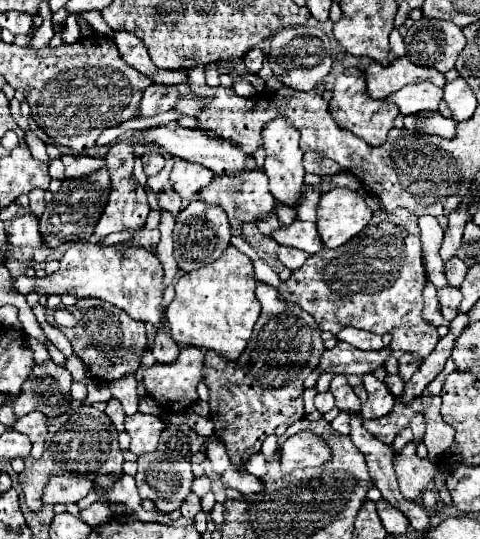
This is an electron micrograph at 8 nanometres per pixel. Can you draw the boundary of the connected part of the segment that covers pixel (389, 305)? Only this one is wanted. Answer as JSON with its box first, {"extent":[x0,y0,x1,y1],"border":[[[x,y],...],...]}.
{"extent":[278,208,438,358],"border":[[[398,208],[394,214],[388,214],[384,210],[376,212],[368,222],[368,226],[360,234],[356,234],[352,242],[346,242],[336,250],[322,248],[318,254],[312,254],[300,270],[292,272],[292,276],[278,286],[278,292],[286,302],[294,302],[302,310],[306,310],[318,322],[318,328],[322,332],[338,334],[346,326],[368,330],[380,336],[390,332],[392,356],[398,358],[410,352],[416,354],[418,358],[426,358],[438,342],[438,332],[436,326],[422,320],[424,284],[426,284],[426,270],[422,264],[420,230],[416,224],[416,216],[412,216],[404,208]]]}

